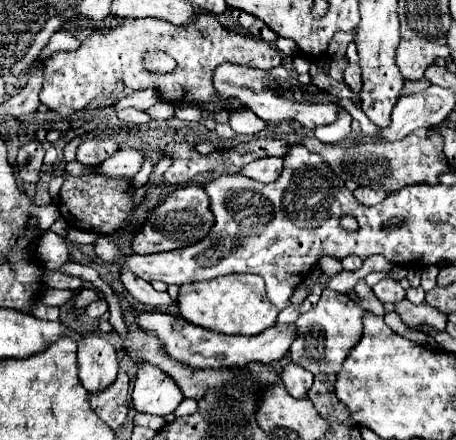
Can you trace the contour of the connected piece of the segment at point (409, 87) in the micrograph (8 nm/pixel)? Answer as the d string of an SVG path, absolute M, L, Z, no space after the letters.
M404 79L404 91L402 91L402 95L412 95L412 93L418 93L418 91L424 91L426 87L430 87L428 79L420 79L420 83Z

